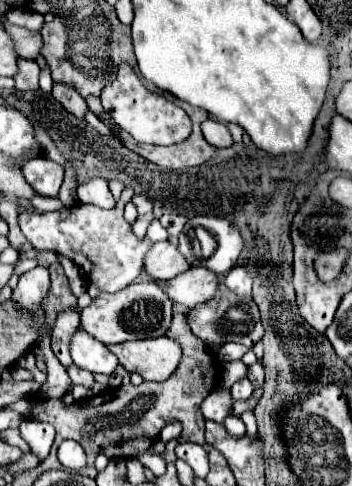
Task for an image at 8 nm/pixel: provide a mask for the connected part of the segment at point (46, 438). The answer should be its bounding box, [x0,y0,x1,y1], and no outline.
[18,422,54,462]

